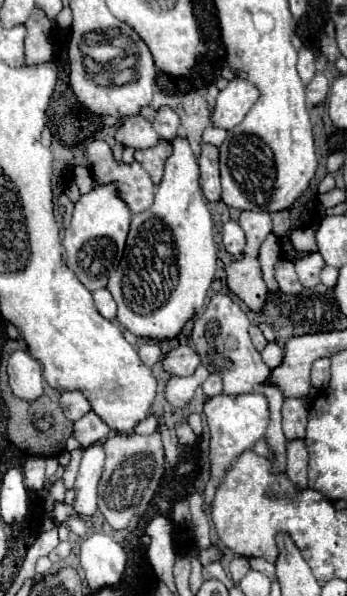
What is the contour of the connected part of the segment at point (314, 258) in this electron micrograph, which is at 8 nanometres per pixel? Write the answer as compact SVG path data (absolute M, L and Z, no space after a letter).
M316 251L316 253L308 253L304 255L302 259L296 261L296 273L300 277L300 283L304 287L316 287L320 283L320 271L324 267L324 259L322 255Z

